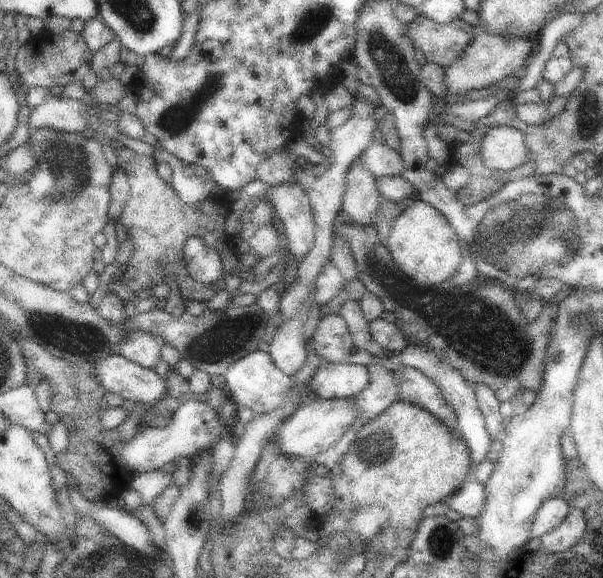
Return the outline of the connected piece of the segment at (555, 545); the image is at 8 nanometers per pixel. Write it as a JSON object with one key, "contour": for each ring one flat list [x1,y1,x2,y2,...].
{"contour":[[578,508,571,509,561,525,541,537,540,550,546,554,558,554,574,547,587,533,587,517]]}

